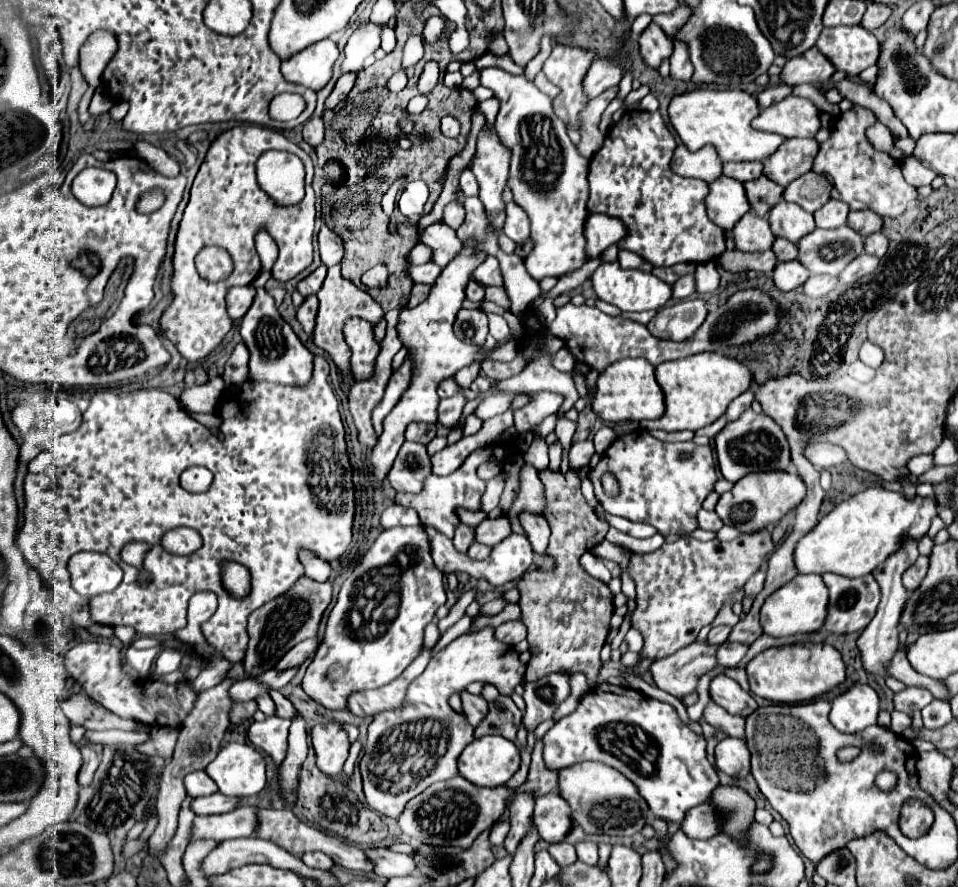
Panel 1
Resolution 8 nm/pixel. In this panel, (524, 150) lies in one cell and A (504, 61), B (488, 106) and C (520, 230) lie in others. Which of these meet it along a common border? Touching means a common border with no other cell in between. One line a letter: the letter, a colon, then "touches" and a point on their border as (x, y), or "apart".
A: touches (509, 72)
B: touches (498, 108)
C: touches (525, 214)

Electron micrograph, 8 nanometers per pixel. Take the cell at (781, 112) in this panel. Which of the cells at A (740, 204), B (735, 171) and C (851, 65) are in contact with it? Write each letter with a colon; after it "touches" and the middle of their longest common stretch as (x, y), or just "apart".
A: apart
B: apart
C: apart

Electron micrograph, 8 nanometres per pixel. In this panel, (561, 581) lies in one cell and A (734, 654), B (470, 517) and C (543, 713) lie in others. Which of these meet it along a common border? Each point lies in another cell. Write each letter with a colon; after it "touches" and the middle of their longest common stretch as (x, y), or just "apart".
A: apart
B: apart
C: touches (546, 674)

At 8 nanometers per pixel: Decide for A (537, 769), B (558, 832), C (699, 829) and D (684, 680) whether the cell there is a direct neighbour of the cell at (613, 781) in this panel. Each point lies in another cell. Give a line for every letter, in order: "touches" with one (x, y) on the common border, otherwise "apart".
A: touches (556, 780)
B: touches (568, 805)
C: apart
D: apart

